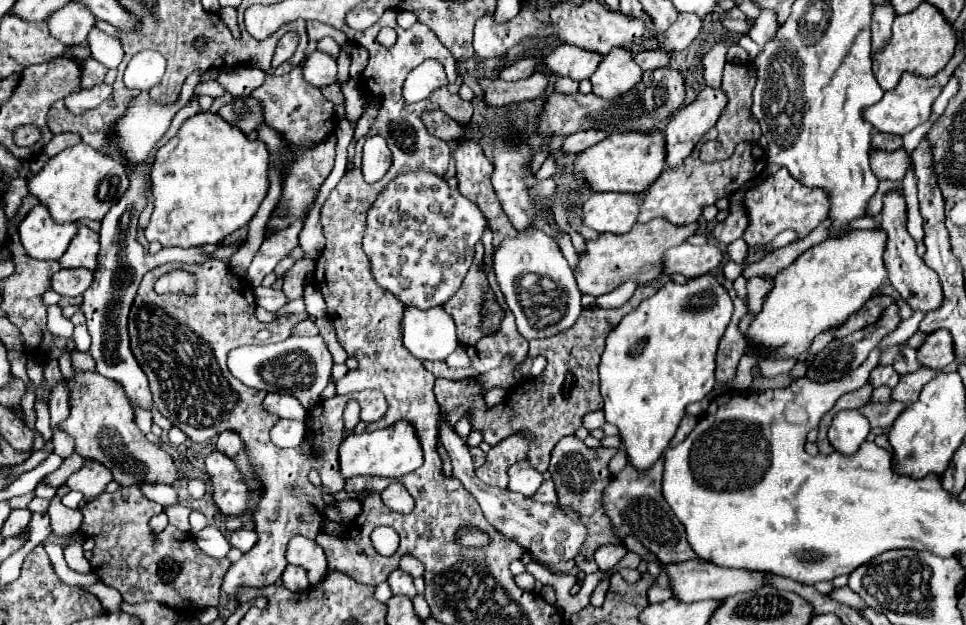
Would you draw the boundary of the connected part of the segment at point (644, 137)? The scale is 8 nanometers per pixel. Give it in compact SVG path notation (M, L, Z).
M661 130L655 132L623 132L609 134L599 144L585 148L573 164L573 176L585 182L593 192L625 192L637 194L649 188L665 168L665 138Z

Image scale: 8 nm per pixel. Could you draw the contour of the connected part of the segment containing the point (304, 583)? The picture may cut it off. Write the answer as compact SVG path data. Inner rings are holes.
M287 566L281 580L283 580L283 586L287 590L291 590L291 592L303 592L303 590L309 588L307 572L303 568L299 568L299 566Z

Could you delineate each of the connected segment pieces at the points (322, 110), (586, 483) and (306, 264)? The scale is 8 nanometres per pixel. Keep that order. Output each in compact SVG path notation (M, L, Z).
M299 64L299 68L293 68L289 74L283 76L267 74L265 82L259 88L255 88L251 94L247 94L247 98L249 96L259 100L263 108L263 122L275 132L279 132L281 140L291 148L309 150L311 146L319 144L323 138L331 136L337 128L333 104L323 98L321 88L313 84L305 84L303 64Z
M567 436L559 440L551 452L549 472L551 472L551 480L555 482L559 506L563 510L573 510L579 516L579 520L583 520L583 524L587 526L587 540L583 542L583 550L579 550L579 556L575 556L577 568L583 570L585 574L593 574L599 570L593 560L593 552L601 544L619 544L619 538L615 538L615 532L611 532L609 518L605 516L601 506L603 488L611 482L607 464L617 452L619 448L587 448L583 440L575 436Z
M297 260L293 264L293 268L285 274L285 282L283 282L282 291L287 297L287 302L297 298L303 298L303 282L305 282L305 274L309 270L315 268L315 260Z

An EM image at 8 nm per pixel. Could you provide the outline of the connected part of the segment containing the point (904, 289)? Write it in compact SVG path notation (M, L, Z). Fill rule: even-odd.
M891 192L883 200L883 212L881 212L881 228L887 234L887 248L883 254L885 268L889 272L889 284L899 292L899 296L913 308L913 310L923 310L931 312L937 310L943 302L943 292L939 278L935 272L917 256L915 252L915 240L905 228L907 222L907 210L905 210L905 200L899 192Z

